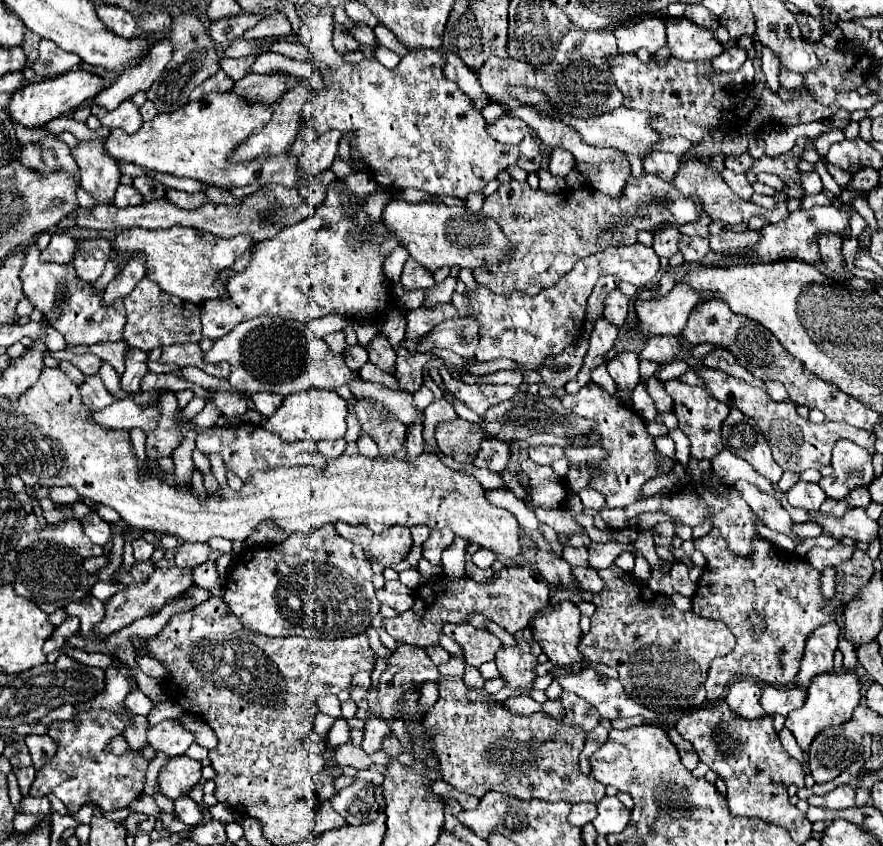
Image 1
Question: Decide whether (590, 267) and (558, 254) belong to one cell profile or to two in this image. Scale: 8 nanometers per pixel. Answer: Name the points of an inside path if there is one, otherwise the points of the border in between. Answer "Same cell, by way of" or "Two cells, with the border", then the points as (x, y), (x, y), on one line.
Two cells, with the border (543, 291), (547, 288), (552, 288), (563, 276), (571, 272), (579, 260), (600, 254), (609, 248), (624, 247)

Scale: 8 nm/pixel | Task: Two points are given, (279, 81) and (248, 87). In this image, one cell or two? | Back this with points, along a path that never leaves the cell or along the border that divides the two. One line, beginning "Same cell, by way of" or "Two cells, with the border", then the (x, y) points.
Same cell, by way of (263, 88)

